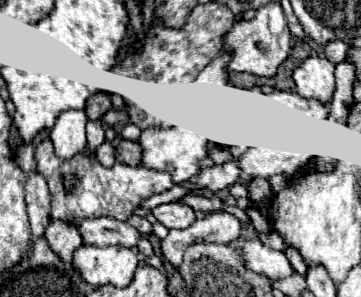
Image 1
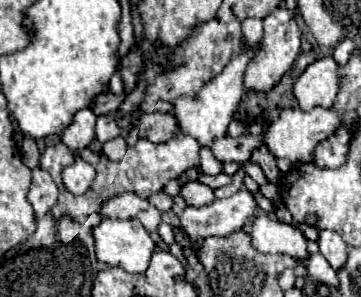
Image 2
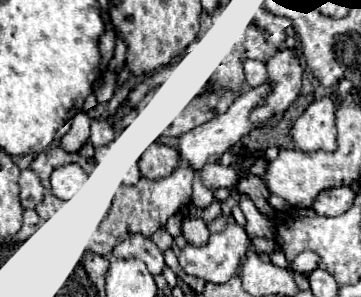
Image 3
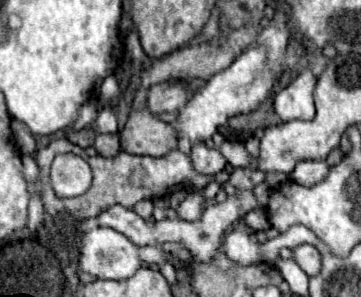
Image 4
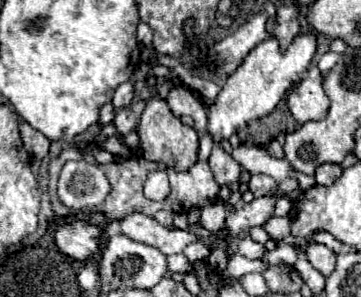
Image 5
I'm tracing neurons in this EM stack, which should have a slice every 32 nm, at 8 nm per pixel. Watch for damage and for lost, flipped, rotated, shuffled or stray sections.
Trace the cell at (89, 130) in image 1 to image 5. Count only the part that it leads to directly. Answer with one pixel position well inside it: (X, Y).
(125, 122)

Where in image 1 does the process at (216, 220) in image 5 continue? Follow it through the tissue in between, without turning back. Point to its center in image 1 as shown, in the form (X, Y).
(175, 216)

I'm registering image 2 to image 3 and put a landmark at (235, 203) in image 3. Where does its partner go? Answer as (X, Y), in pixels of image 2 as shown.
(248, 173)

